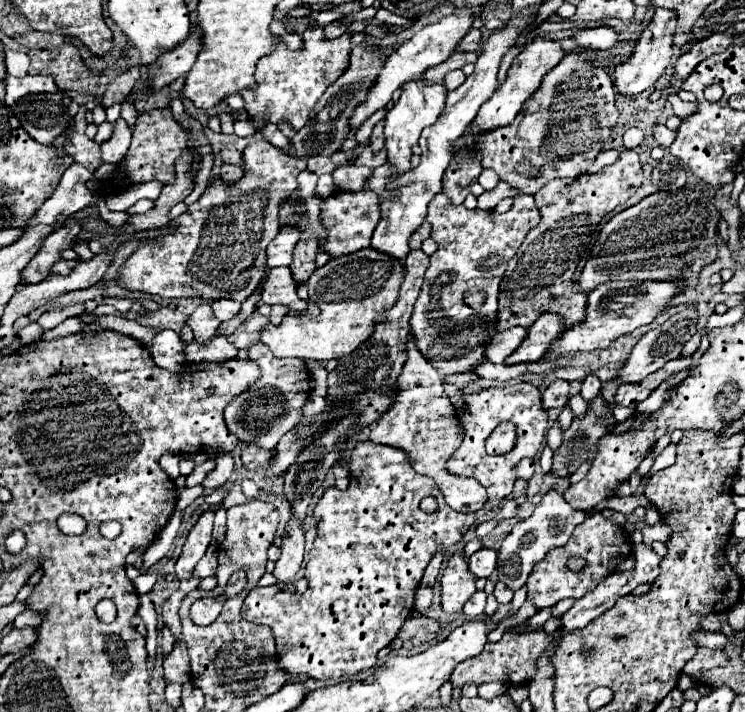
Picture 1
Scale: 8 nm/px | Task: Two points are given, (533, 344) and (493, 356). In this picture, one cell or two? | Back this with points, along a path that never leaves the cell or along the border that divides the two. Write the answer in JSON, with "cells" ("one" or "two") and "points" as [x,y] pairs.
{"cells":"two","points":[[503,364],[511,354],[515,353],[516,349],[519,349],[519,344],[527,337],[528,329]]}

